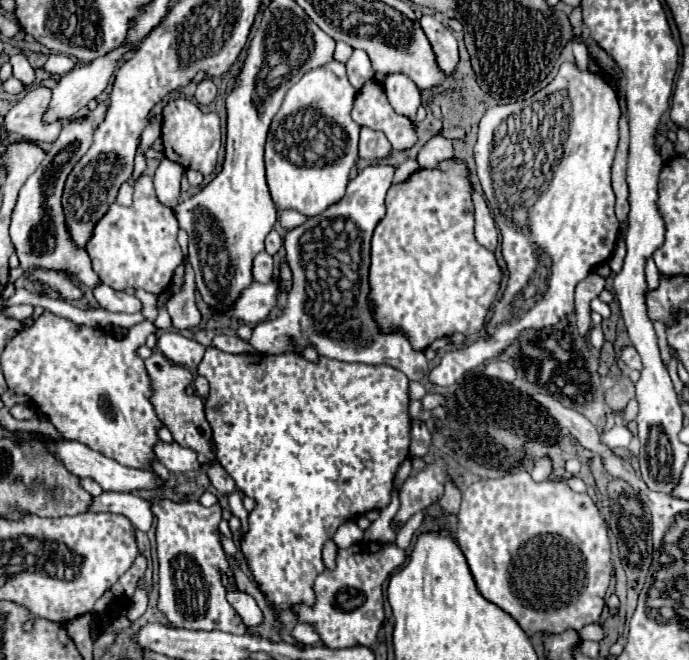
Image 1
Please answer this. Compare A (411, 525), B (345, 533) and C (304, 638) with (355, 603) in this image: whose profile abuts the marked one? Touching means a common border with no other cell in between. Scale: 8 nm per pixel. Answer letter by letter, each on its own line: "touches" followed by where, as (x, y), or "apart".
A: touches (398, 546)
B: touches (351, 545)
C: touches (313, 627)

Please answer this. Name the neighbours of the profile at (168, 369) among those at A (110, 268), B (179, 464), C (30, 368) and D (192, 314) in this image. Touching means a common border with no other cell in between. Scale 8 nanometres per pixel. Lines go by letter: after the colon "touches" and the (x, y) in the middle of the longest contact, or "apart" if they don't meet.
A: apart
B: touches (191, 449)
C: touches (153, 394)
D: apart

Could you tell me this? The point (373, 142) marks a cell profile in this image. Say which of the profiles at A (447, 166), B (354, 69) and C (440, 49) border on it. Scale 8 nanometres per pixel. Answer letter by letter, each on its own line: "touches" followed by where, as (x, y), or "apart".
A: apart
B: apart
C: apart

